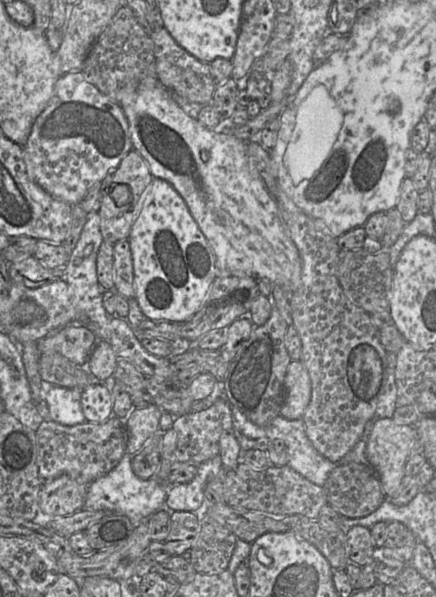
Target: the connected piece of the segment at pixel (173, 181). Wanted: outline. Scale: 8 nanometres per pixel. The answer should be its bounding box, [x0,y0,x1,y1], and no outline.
[119,78,301,295]

